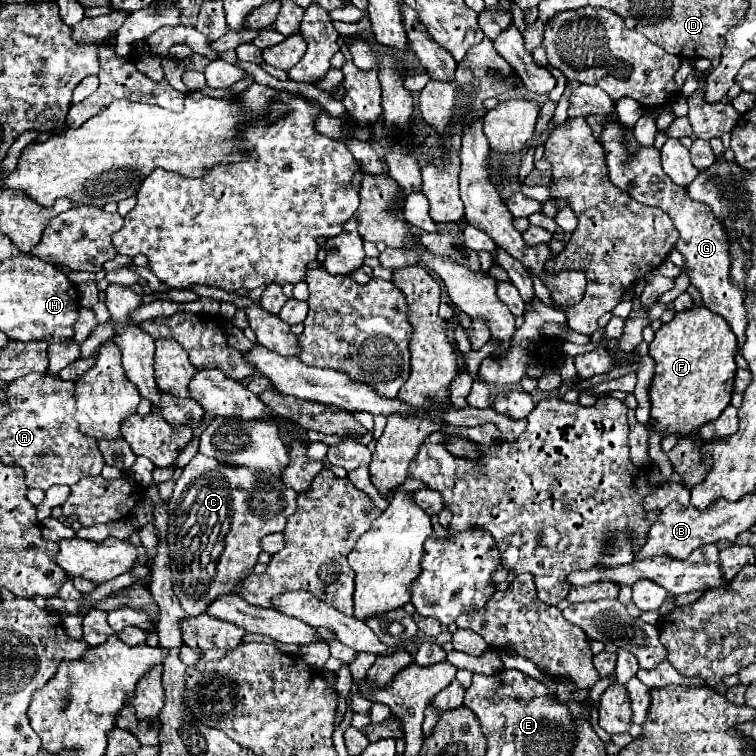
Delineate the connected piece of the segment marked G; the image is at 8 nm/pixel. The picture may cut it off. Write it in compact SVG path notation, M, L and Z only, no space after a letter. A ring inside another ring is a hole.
M607 124L603 130L603 148L607 156L607 166L609 166L609 180L621 188L623 192L629 192L637 202L645 206L657 206L663 212L669 214L673 220L673 226L679 230L679 240L675 244L675 250L679 250L685 258L685 270L693 286L703 296L705 308L711 312L723 316L727 324L731 326L733 334L737 336L737 346L745 342L745 288L741 284L733 284L729 280L729 268L731 268L731 256L729 256L729 232L725 226L713 216L711 208L703 202L697 202L689 198L689 192L683 186L677 186L671 182L671 178L663 172L661 160L659 160L659 150L641 146L633 156L627 150L627 144L623 142L625 130L619 124ZM631 156L631 160L627 160Z

